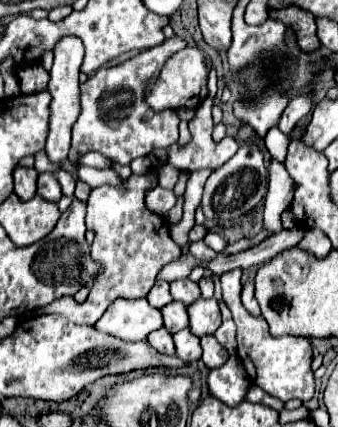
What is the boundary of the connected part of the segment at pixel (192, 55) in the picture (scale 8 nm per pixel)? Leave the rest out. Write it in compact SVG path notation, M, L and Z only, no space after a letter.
M186 46L184 50L176 52L162 68L156 84L146 91L146 102L155 112L165 109L178 109L181 107L194 108L201 104L208 96L207 89L208 68L204 62L204 54L196 46Z

